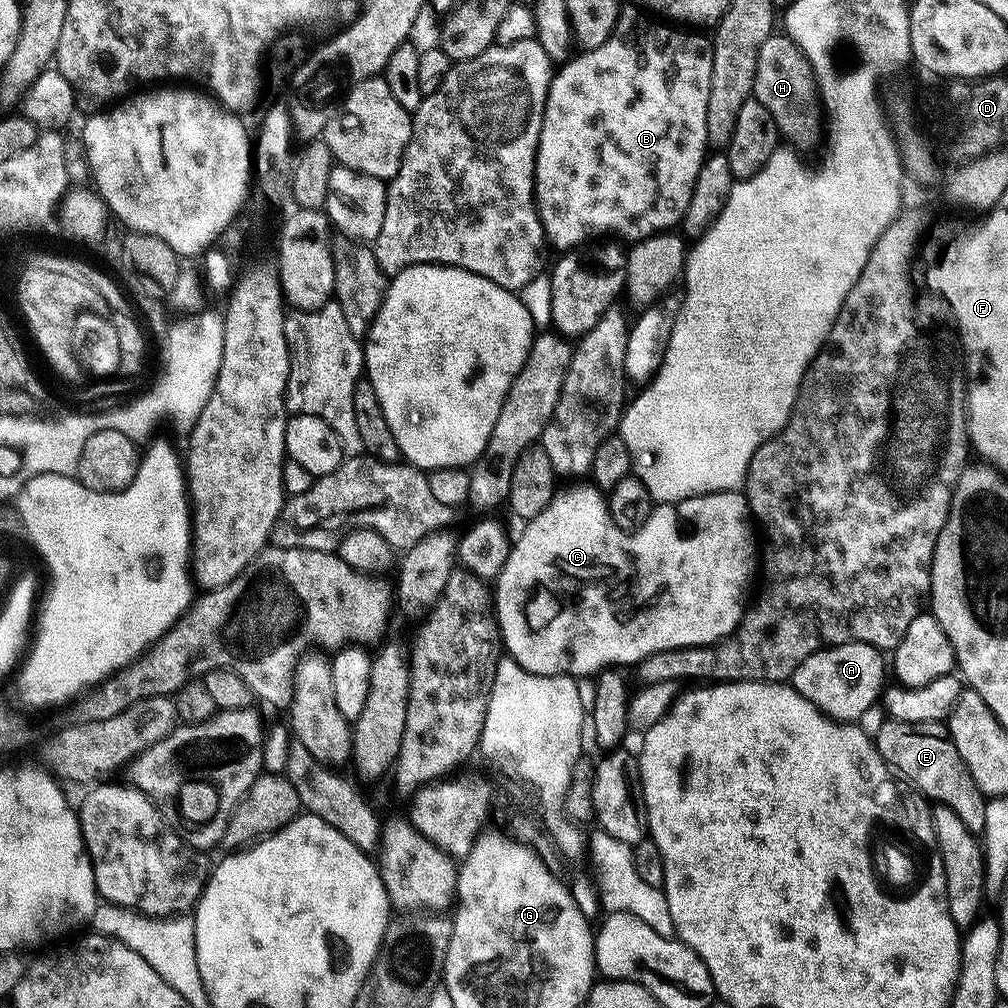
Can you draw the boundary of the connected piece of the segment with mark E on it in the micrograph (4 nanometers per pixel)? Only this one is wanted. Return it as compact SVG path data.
M888 718L874 738L874 743L893 773L901 772L918 791L954 810L954 814L962 818L966 830L983 833L988 800L978 782L974 782L966 762L962 762L962 754L958 754L958 746L954 746L947 723L938 720L902 722Z

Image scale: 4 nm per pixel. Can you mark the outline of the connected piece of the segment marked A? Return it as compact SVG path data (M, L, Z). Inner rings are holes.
M846 642L830 644L819 648L790 677L790 687L802 698L809 700L814 707L831 720L856 722L859 716L881 699L886 687L884 680L885 653L866 642Z

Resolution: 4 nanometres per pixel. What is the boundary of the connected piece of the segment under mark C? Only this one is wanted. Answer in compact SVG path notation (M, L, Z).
M595 486L587 487L572 488L569 492L557 491L550 506L546 506L546 510L542 510L542 514L538 514L534 520L527 521L523 525L524 533L517 540L515 538L514 543L509 547L506 562L500 573L494 577L496 584L494 621L503 651L526 671L536 675L595 677L605 666L624 666L620 664L636 666L647 656L659 652L675 648L711 646L733 635L744 618L746 611L744 595L748 592L748 583L758 576L758 536L757 533L756 536L752 533L754 520L748 510L748 497L739 491L711 492L705 496L680 500L676 504L657 503L644 525L638 531L629 533L612 524L605 497L600 489Z

